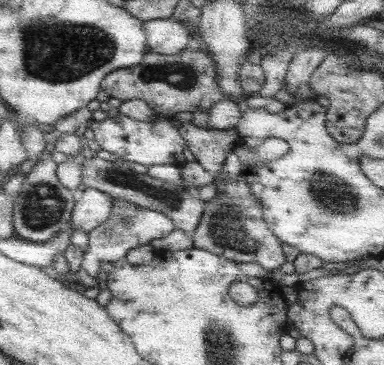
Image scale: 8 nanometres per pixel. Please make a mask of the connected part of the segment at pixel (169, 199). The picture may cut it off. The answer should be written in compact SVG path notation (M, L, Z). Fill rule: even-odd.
M95 156L83 159L81 170L82 183L86 188L95 188L95 190L111 196L114 200L125 200L125 202L131 202L139 208L161 212L165 216L171 217L177 230L186 232L188 235L193 234L203 215L205 203L196 192L191 193L180 186L155 180L147 173L135 173L128 166L127 168L117 168L111 161Z

